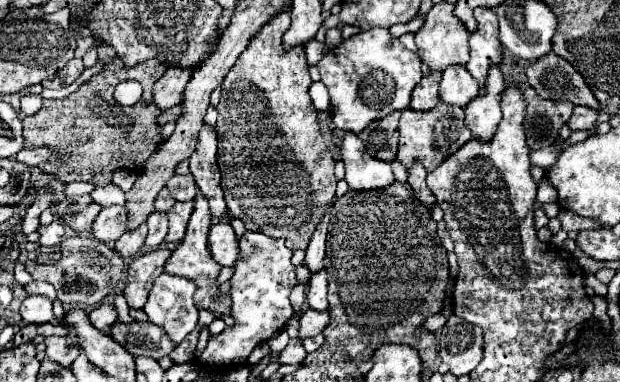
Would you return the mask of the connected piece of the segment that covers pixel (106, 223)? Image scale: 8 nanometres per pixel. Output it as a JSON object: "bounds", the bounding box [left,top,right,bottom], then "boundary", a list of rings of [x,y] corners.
{"bounds":[92,207,128,243],"boundary":[[[104,207],[94,221],[92,235],[102,243],[116,241],[128,227],[126,207]]]}

